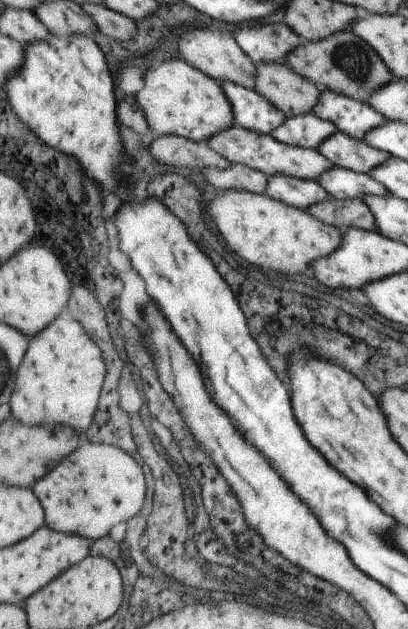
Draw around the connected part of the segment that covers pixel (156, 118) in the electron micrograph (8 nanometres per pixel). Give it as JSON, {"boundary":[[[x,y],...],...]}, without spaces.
{"boundary":[[[168,57],[157,69],[147,70],[145,86],[136,94],[146,111],[155,136],[177,135],[196,141],[210,141],[214,135],[236,125],[236,111],[223,84],[186,59]]]}

